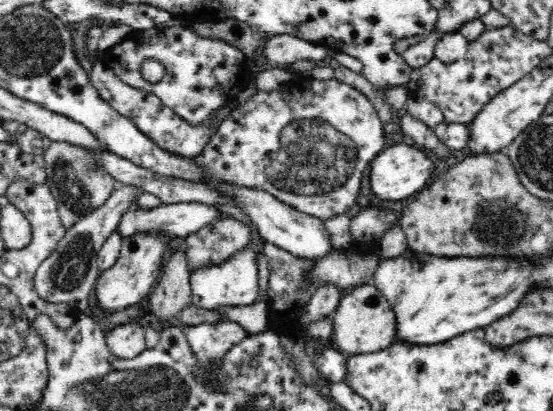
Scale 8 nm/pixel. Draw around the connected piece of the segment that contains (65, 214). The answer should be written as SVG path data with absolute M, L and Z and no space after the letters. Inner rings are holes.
M49 141L43 153L47 173L47 183L57 204L62 225L69 230L84 216L91 214L108 201L118 182L102 170L96 170L96 159L100 154L86 152L78 146L66 142Z

